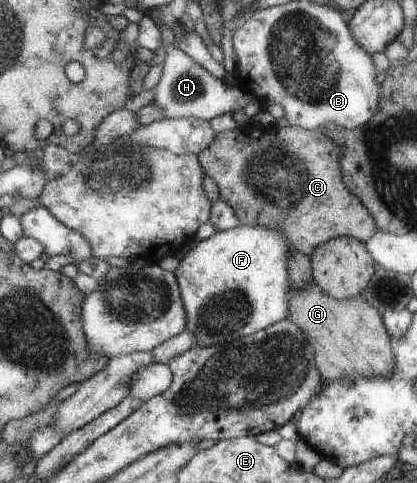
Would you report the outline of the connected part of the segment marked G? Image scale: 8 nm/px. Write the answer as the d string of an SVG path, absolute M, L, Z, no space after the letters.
M311 280L307 289L291 288L289 308L291 310L289 310L288 319L293 320L293 324L297 324L305 332L307 342L314 350L315 368L319 371L324 382L337 378L345 380L351 376L377 378L377 376L393 376L395 374L397 364L395 364L396 360L393 356L393 348L391 348L391 336L383 324L379 311L365 299L359 296L337 300L323 292L319 285L315 284L315 280Z

